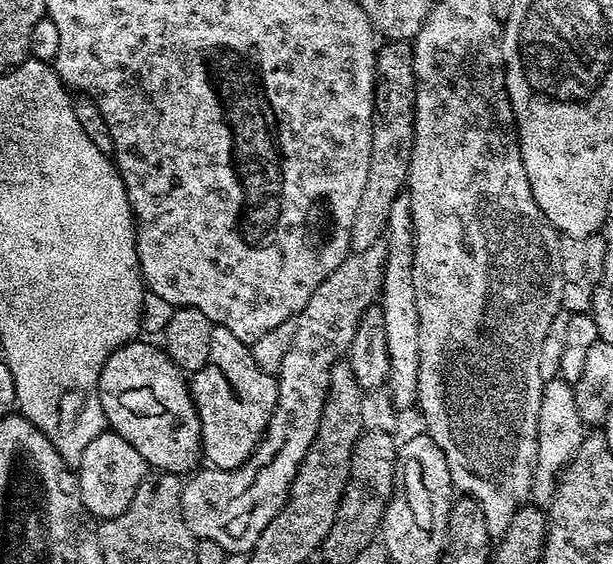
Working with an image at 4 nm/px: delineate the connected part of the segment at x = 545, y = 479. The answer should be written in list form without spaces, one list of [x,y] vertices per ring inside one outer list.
[[[562,377],[553,378],[545,383],[542,388],[540,400],[540,420],[538,421],[538,443],[536,444],[536,464],[532,472],[532,484],[530,485],[530,498],[535,503],[549,503],[554,495],[554,489],[558,487],[558,479],[567,462],[576,456],[580,444],[588,435],[580,412],[576,412],[576,396],[571,383]]]

